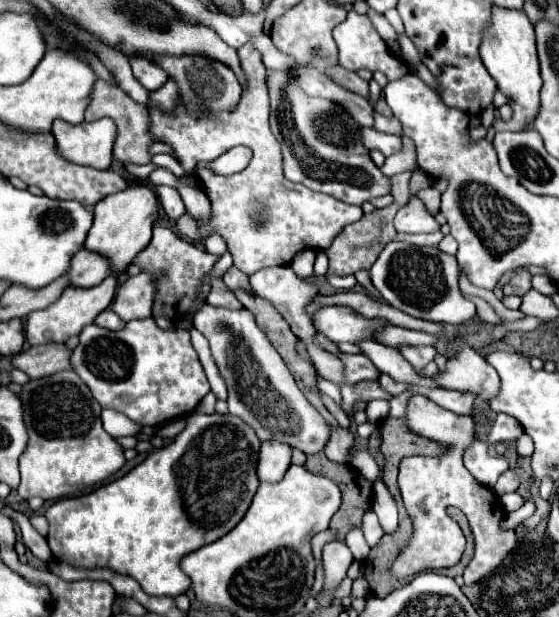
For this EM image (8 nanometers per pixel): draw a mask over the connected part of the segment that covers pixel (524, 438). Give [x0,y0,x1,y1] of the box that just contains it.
[516,434,534,456]

